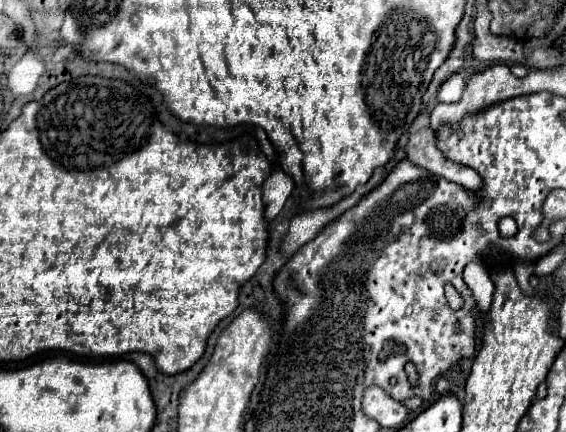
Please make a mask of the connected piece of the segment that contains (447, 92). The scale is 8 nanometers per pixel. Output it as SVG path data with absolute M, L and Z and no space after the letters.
M457 72L453 74L437 92L437 98L439 102L459 102L465 88L467 88L467 82L469 82L469 74L465 72Z

